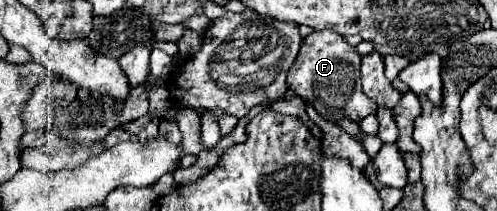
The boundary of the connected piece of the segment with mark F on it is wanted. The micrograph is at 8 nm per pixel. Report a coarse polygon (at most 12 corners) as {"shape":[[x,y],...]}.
{"shape":[[331,30],[301,42],[287,86],[325,120],[359,124],[355,46]]}

